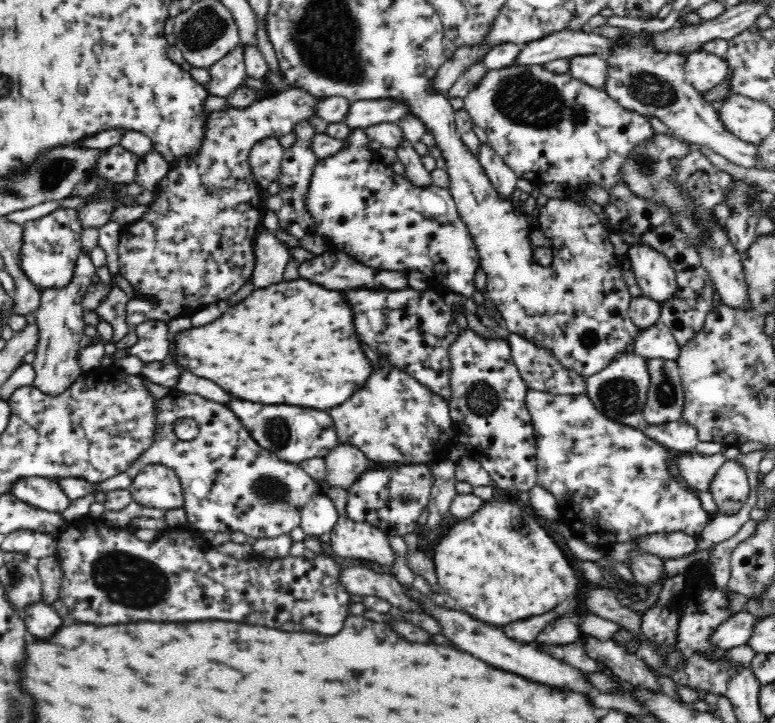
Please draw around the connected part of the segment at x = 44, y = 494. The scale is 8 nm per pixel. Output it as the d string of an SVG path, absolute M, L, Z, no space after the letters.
M29 477L17 481L11 489L18 500L49 512L63 513L73 500L68 498L60 484L41 477Z

